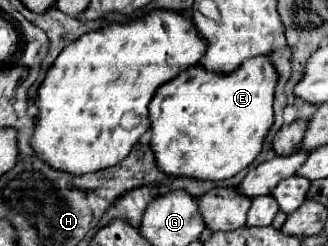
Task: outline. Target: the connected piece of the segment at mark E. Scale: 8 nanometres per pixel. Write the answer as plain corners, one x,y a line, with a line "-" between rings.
268,56
246,60
230,76
206,72
196,64
162,84
150,102
150,146
158,168
172,176
216,182
250,166
274,124
276,84
278,72

